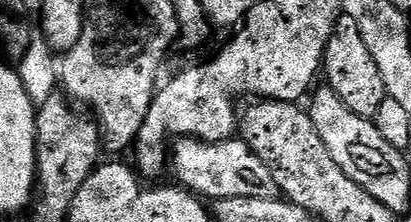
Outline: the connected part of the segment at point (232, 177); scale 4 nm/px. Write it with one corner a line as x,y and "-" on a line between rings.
180,136
173,141
168,164
174,168
179,185
193,190
199,197
213,202
220,198
260,198
275,191
270,167
241,138
200,140
197,136

